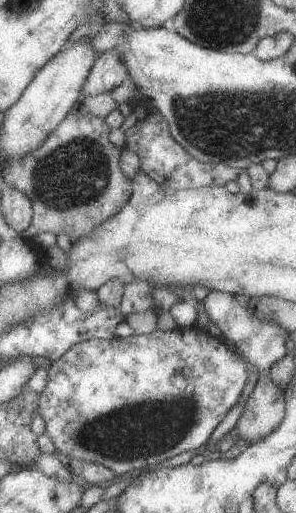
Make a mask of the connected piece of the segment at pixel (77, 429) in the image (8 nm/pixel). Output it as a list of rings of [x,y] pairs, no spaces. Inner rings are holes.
[[[197,325],[186,329],[179,327],[170,331],[158,330],[147,335],[132,334],[125,338],[114,337],[112,340],[92,339],[75,344],[62,358],[53,361],[52,366],[47,368],[50,382],[40,393],[40,402],[38,403],[38,410],[46,422],[46,428],[48,428],[47,436],[53,441],[56,451],[67,462],[85,460],[86,462],[98,463],[115,470],[120,478],[128,478],[146,471],[148,466],[161,464],[165,460],[182,454],[182,452],[190,452],[190,450],[198,450],[200,446],[206,446],[212,432],[218,428],[218,424],[238,404],[238,400],[248,384],[248,376],[250,376],[250,368],[246,364],[247,359],[214,337],[214,334],[211,335],[207,330]]]

